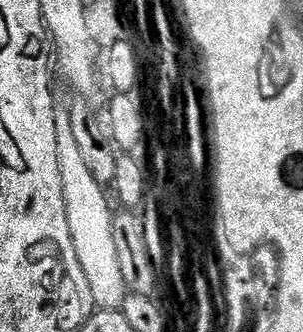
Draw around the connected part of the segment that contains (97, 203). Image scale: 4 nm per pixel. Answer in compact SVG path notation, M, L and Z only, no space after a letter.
M67 118L56 119L57 160L61 168L61 184L65 192L65 208L69 216L69 232L73 236L73 248L77 248L77 260L85 268L85 280L93 288L93 300L100 311L118 311L127 299L128 290L121 274L116 241L113 240L113 215L104 199L104 185L98 183L89 172L81 151L77 148L71 124Z

